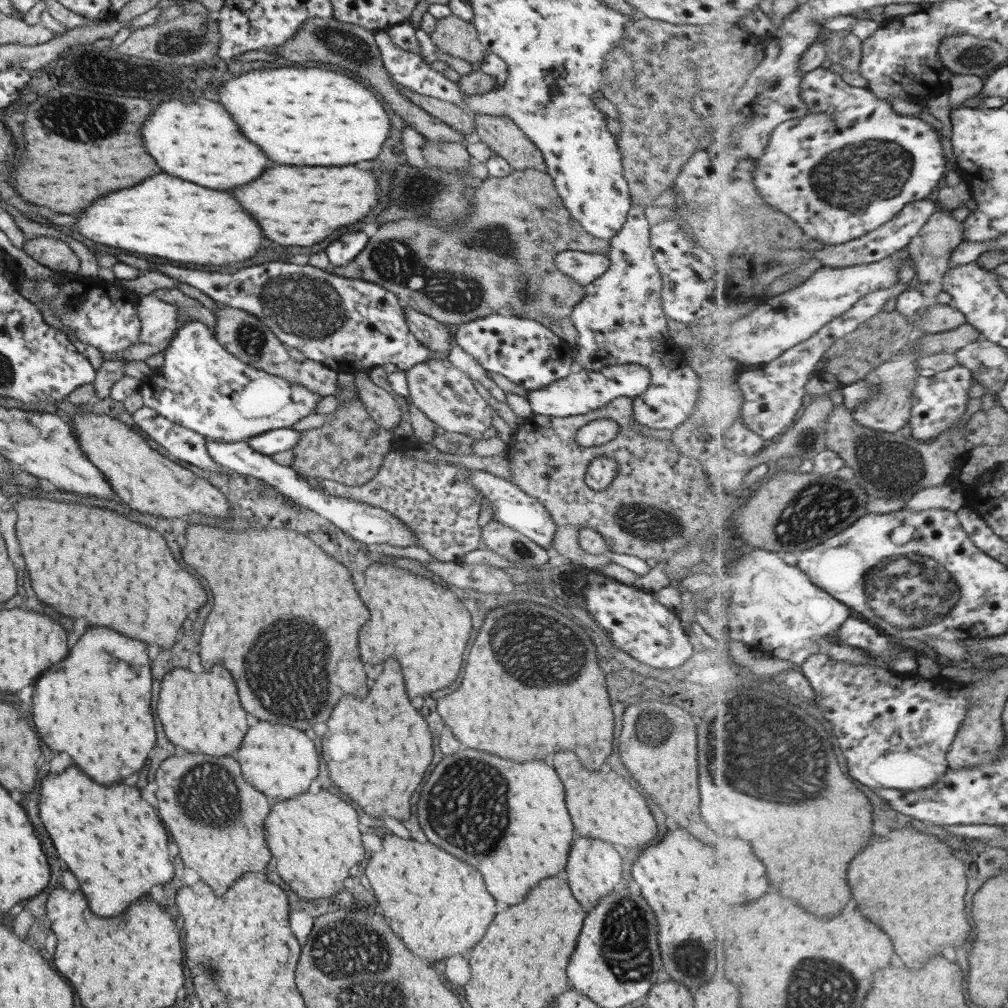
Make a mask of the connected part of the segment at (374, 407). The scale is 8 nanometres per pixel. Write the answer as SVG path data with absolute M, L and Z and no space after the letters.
M366 371L355 376L355 390L368 414L385 429L394 430L402 422L402 411L394 397L377 386Z

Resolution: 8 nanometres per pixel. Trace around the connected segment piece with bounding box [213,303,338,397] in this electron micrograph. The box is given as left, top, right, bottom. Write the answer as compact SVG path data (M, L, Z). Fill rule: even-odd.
M219 304L220 310L214 313L218 316L218 322L214 327L214 335L219 343L230 353L234 354L248 366L254 366L268 374L279 375L286 378L288 382L297 382L305 386L310 392L317 392L321 396L332 396L337 394L337 373L334 369L325 367L322 363L312 359L305 362L296 361L290 357L287 347L280 339L268 329L267 321L246 312L240 308L232 308L227 304Z

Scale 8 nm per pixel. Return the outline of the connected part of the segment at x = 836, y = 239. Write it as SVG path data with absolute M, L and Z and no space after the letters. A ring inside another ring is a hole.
M818 67L817 70L807 74L804 78L803 97L808 99L810 104L814 106L815 111L808 116L799 117L787 122L778 127L778 130L772 135L772 146L768 148L766 156L760 160L760 166L756 168L756 184L760 186L760 192L764 194L764 198L780 208L782 212L790 214L799 226L804 228L806 235L820 243L827 245L841 245L850 241L855 241L857 238L866 237L870 233L874 233L876 229L882 228L890 221L894 221L908 205L914 202L928 199L928 196L940 186L940 180L946 176L946 152L942 147L942 136L940 131L937 132L932 124L924 122L918 116L902 116L894 110L891 101L880 98L874 95L869 88L854 88L849 86L848 82L834 74L829 68Z

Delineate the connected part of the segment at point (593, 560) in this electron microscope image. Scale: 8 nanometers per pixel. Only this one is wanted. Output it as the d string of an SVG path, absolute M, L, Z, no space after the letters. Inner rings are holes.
M560 526L552 539L551 552L567 558L567 562L584 565L587 569L608 567L612 563L606 554L590 554L579 546L578 537L581 526Z

